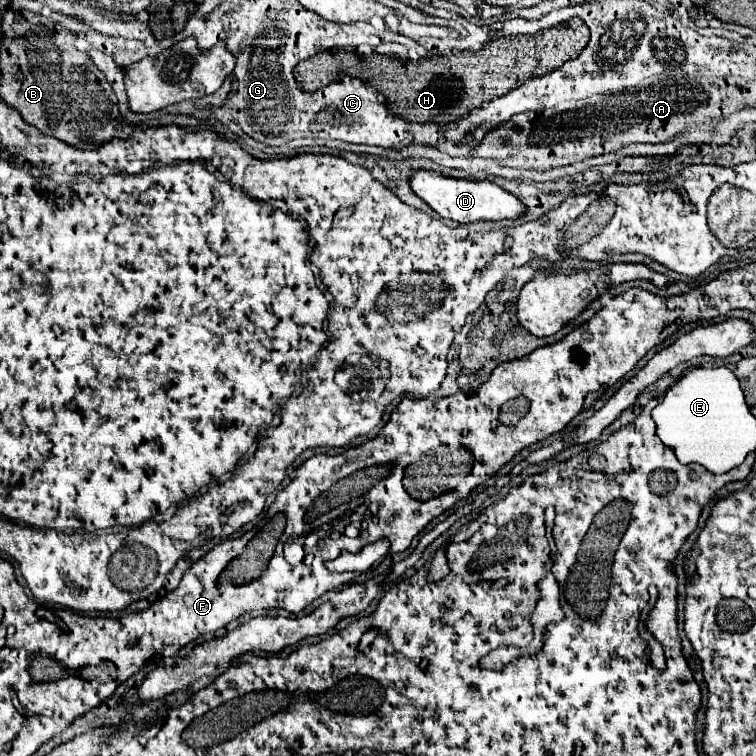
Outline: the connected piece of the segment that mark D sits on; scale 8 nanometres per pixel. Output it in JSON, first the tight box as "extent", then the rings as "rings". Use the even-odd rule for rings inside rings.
{"extent":[409,170,525,224],"rings":[[[415,170],[409,178],[411,190],[427,202],[441,218],[469,224],[477,220],[501,220],[501,218],[517,218],[525,212],[525,206],[507,190],[501,186],[489,182],[489,180],[461,180],[461,178],[449,178],[435,170]]]}

